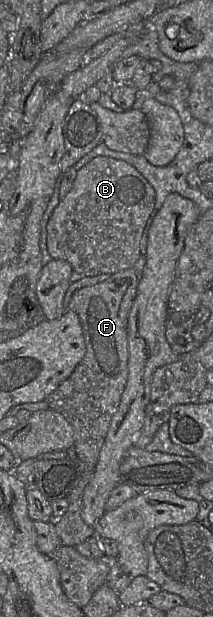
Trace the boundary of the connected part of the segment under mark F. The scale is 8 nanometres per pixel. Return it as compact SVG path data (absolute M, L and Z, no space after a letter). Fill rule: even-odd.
M132 268L125 269L111 274L104 282L77 290L73 294L68 306L68 309L74 311L79 317L85 340L86 352L72 374L64 380L55 391L45 398L49 408L63 415L71 424L74 431L73 448L75 448L78 459L83 465L83 472L79 481L67 496L69 502L67 511L61 518L54 519L55 530L62 545L65 546L76 547L78 544L96 534L94 528L88 526L82 519L82 498L84 489L94 472L111 420L118 410L121 396L127 383L129 358L127 320L137 292L137 284L138 281L135 271Z

